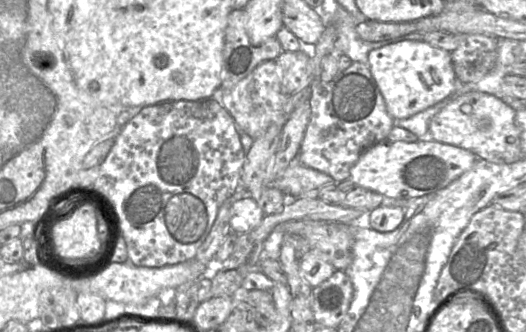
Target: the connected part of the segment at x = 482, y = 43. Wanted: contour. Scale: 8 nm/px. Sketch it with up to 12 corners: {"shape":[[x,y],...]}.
{"shape":[[462,34],[451,52],[459,83],[497,64],[498,38]]}

